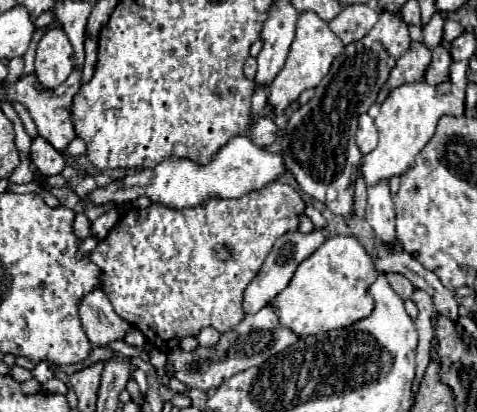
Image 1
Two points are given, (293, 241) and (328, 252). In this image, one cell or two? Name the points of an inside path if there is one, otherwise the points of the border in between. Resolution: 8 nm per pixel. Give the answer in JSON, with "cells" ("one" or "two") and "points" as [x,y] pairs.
{"cells":"two","points":[[272,304],[273,299],[290,283],[296,268],[306,258],[312,256],[327,240],[327,237]]}

